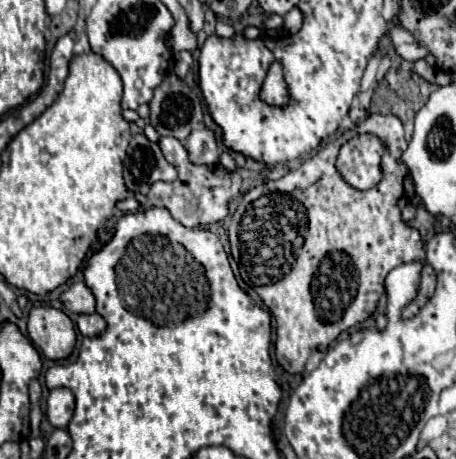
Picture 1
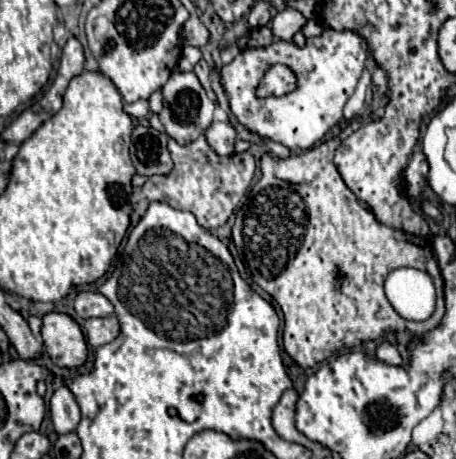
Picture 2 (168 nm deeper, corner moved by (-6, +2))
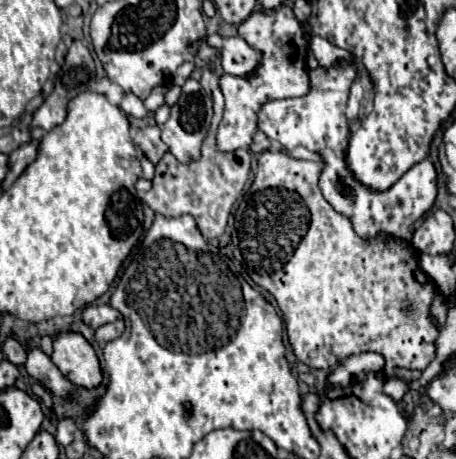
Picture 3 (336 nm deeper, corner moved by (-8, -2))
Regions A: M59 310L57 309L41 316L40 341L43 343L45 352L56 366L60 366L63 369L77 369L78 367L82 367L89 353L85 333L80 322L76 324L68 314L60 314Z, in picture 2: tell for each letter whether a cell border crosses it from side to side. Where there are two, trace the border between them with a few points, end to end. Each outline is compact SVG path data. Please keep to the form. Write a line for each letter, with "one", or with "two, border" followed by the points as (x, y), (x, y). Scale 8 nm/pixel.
A: one

